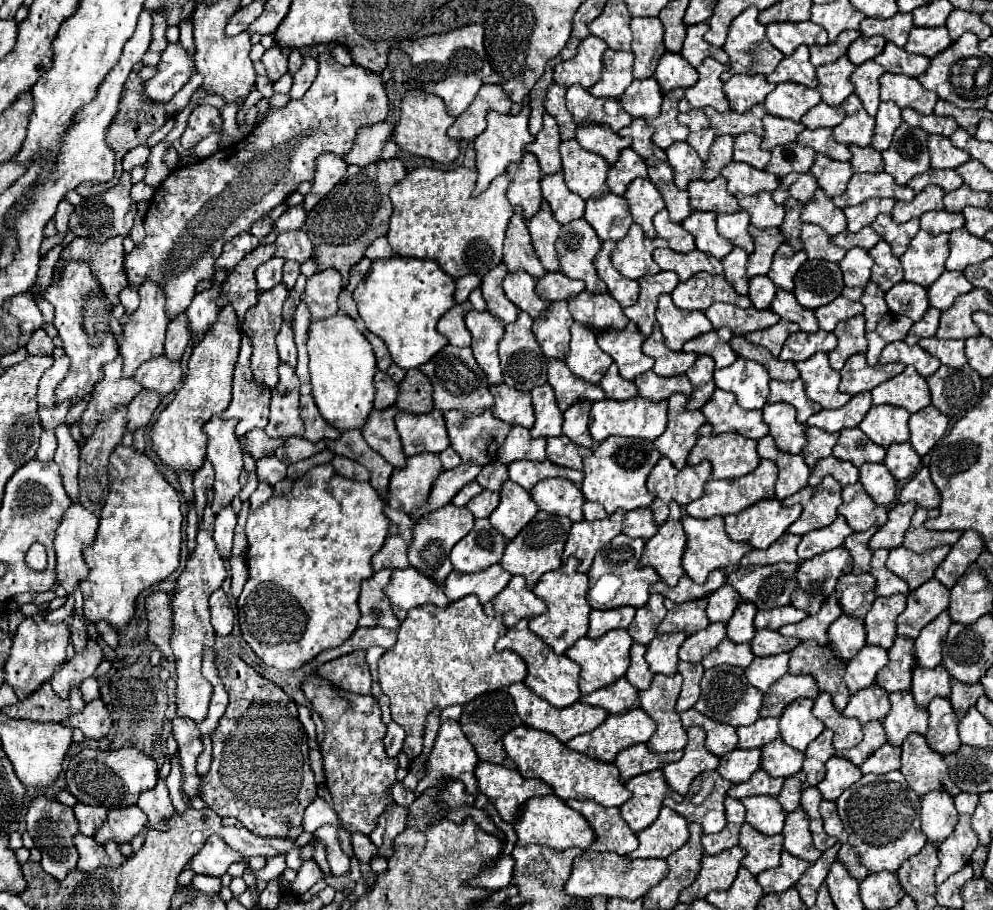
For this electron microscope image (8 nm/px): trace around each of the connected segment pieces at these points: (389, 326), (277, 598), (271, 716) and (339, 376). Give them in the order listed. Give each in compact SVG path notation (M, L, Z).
M394 255L390 259L372 261L368 275L356 287L354 295L356 295L356 303L358 303L358 315L366 323L366 329L372 331L374 335L378 335L386 343L394 363L400 365L402 369L416 369L416 367L424 365L432 355L436 355L444 345L448 345L448 339L436 331L436 323L450 307L456 305L454 303L454 289L456 289L456 281L450 279L442 271L438 261Z
M332 463L312 467L294 481L294 489L288 495L270 497L260 509L248 515L248 581L236 603L238 623L246 643L268 667L280 671L298 669L320 651L342 645L354 633L360 619L360 583L374 573L370 559L382 549L388 531L390 519L384 515L384 503L374 487L338 475Z
M228 649L218 651L214 663L216 663L216 671L218 671L220 679L224 681L224 689L226 689L230 701L228 701L228 707L226 707L224 717L218 721L218 727L216 727L216 731L212 733L212 743L214 743L212 765L210 765L210 771L200 777L198 795L200 795L200 799L202 799L212 811L216 811L220 817L236 817L236 819L238 819L248 831L252 831L254 835L260 835L260 837L286 837L290 827L300 827L300 825L302 825L304 809L316 799L316 781L314 781L314 773L312 773L310 763L308 763L308 751L310 751L310 747L308 747L308 737L306 737L306 731L304 731L302 723L298 721L296 703L294 703L278 685L274 685L272 681L264 679L258 671L254 671L248 663L244 663L236 653L232 653L232 651L228 651Z
M338 311L330 319L312 323L308 329L308 357L312 397L322 417L336 429L360 429L374 403L374 373L376 359L364 333L356 327L350 315Z

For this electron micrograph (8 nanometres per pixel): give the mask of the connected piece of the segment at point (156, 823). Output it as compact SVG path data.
M158 775L158 783L156 783L154 791L142 791L142 795L138 797L138 803L136 805L146 813L148 827L166 831L164 819L174 813L174 805L170 801L170 795L168 795L168 787L166 787L164 777Z

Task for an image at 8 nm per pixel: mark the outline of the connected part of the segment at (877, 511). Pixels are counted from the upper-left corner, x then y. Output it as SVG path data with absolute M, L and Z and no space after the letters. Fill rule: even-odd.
M854 483L844 487L842 491L842 505L838 513L848 521L854 531L866 531L872 525L882 527L888 521L888 513L882 505L876 505L868 493L864 491L862 483Z

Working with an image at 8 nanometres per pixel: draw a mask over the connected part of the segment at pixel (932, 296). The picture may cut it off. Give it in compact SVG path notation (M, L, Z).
M944 271L944 275L930 285L928 289L928 301L930 307L936 307L940 311L946 311L954 305L956 297L968 293L972 289L970 281L964 277L964 273L958 271Z

